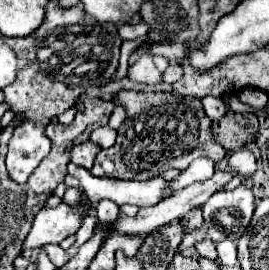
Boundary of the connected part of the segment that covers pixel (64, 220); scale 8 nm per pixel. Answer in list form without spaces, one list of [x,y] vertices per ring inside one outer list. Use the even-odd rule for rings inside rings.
[[[59,204],[57,208],[43,208],[33,220],[33,228],[23,242],[23,250],[61,244],[67,236],[77,232],[79,222],[81,216],[67,204]]]

